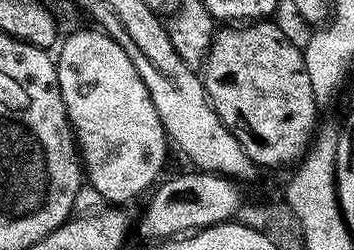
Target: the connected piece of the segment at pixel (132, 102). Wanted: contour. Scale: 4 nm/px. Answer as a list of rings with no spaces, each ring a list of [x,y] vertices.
[[[91,28],[80,29],[59,42],[60,54],[57,52],[54,57],[58,87],[68,120],[72,122],[87,184],[98,190],[105,202],[124,203],[120,201],[132,201],[139,193],[147,194],[157,184],[170,142],[164,133],[162,119],[158,119],[158,111],[154,111],[154,103],[150,103],[150,91],[146,91],[146,83],[142,83],[142,75],[138,75],[134,63],[130,63],[130,55],[122,51],[113,37],[99,28]]]

